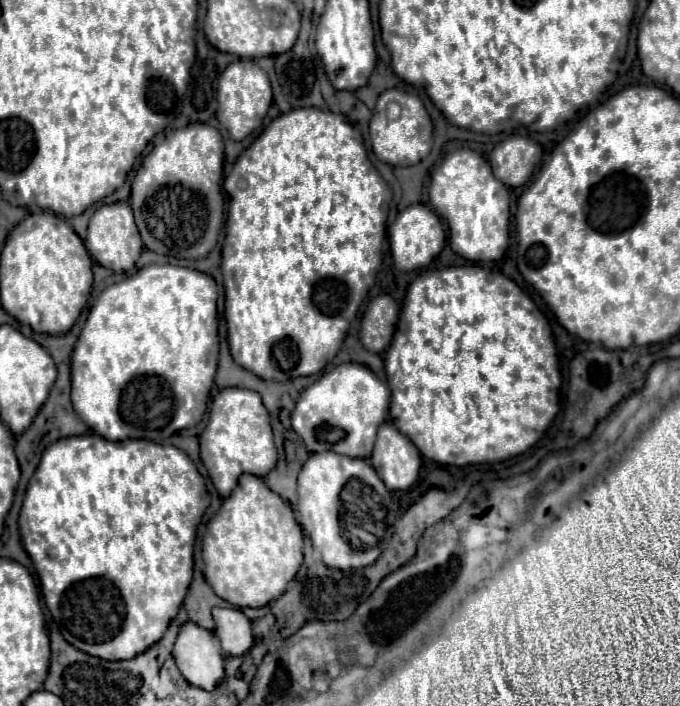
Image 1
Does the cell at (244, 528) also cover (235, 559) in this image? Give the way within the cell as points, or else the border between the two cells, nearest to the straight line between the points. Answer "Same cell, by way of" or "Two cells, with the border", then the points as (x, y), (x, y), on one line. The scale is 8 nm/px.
Same cell, by way of (231, 539), (229, 554)

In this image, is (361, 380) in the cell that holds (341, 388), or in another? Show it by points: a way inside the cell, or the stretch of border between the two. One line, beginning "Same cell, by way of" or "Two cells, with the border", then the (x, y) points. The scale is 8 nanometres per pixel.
Same cell, by way of (351, 379)

